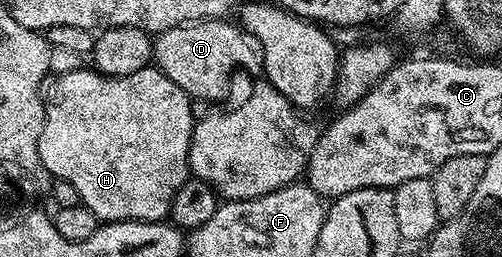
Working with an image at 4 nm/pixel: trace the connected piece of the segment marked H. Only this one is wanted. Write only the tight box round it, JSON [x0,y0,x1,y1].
[38,65,194,223]

